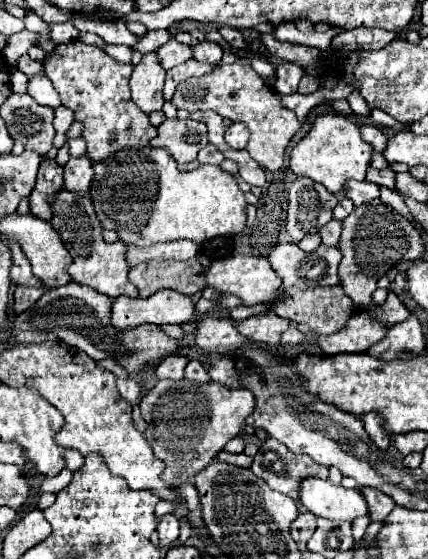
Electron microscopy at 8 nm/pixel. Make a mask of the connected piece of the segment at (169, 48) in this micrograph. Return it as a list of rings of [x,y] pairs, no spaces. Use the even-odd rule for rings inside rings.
[[[171,37],[171,41],[167,41],[167,45],[161,45],[157,49],[157,57],[159,57],[159,63],[163,65],[163,69],[169,71],[175,65],[181,65],[187,59],[191,59],[191,47],[181,45],[175,41],[175,37]]]

